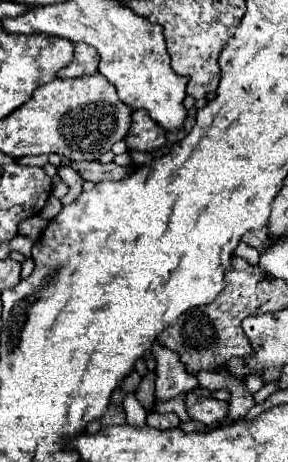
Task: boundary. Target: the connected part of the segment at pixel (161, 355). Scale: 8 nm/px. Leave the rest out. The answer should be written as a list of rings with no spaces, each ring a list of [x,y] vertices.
[[[158,342],[152,344],[152,354],[156,358],[156,398],[170,400],[178,394],[186,394],[198,388],[196,376],[186,372],[186,366],[178,360],[174,350],[162,348]]]

